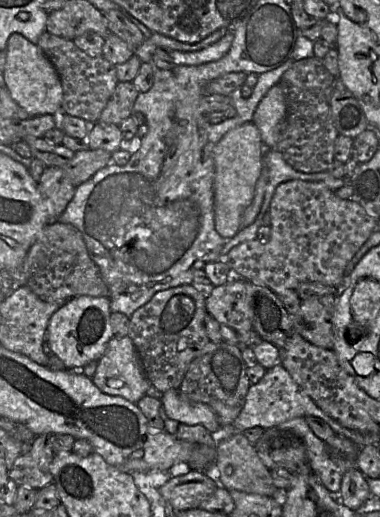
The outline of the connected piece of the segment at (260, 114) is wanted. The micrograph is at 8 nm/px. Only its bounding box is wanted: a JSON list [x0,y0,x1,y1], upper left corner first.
[252,84,286,147]

